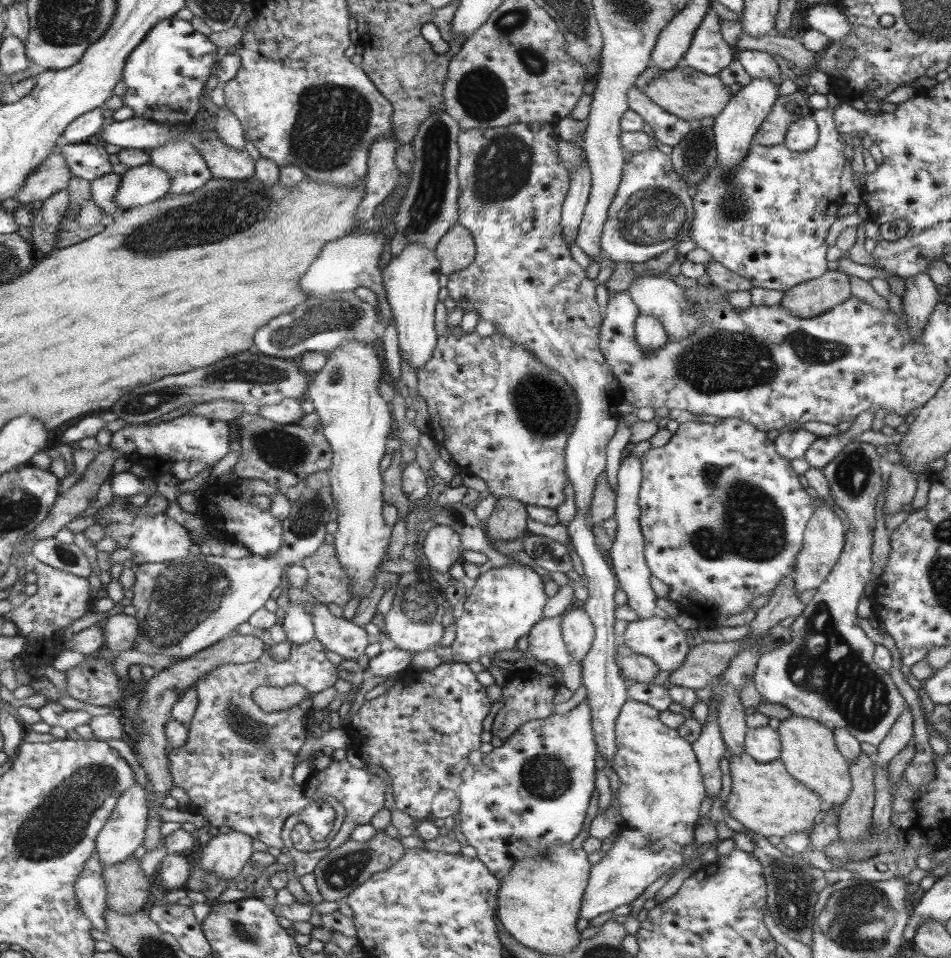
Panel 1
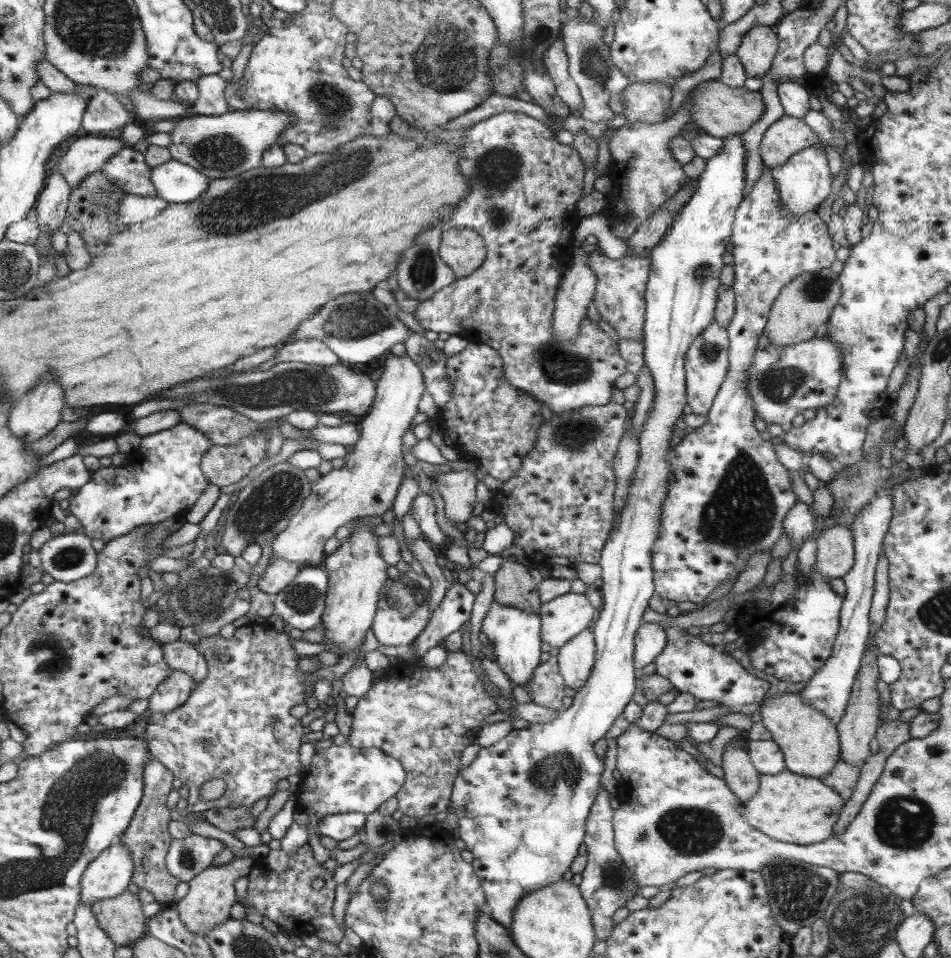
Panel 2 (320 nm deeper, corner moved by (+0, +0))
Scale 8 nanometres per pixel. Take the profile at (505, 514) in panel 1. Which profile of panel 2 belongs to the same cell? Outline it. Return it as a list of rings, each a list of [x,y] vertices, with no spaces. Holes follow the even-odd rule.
[[[505,557],[493,577],[492,597],[497,604],[539,613],[539,583],[531,579],[528,569],[519,561]]]

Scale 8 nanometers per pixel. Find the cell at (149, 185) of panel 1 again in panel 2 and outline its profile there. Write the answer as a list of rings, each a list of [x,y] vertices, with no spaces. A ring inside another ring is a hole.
[[[171,160],[152,170],[157,197],[171,203],[189,203],[209,191],[212,180],[183,162]]]

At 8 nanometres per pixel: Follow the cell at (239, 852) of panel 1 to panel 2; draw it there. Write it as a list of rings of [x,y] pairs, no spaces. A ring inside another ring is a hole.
[[[243,857],[218,867],[209,867],[189,882],[189,891],[185,897],[176,902],[175,908],[180,912],[183,923],[191,932],[207,933],[215,927],[231,919],[231,908],[237,901],[235,880],[241,876],[249,876],[256,864],[256,858]]]

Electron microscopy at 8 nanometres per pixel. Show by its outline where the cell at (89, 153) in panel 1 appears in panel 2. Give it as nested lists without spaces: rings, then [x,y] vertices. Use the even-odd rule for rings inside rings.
[[[126,146],[101,172],[127,195],[157,197],[157,188],[152,182],[152,169],[145,156],[146,153],[141,154],[131,146]]]

